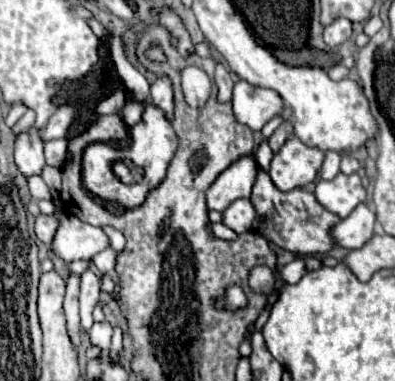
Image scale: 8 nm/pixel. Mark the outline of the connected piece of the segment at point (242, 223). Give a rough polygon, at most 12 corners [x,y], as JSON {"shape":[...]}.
{"shape":[[237,199],[223,211],[235,233],[251,229],[257,211],[251,199]]}

